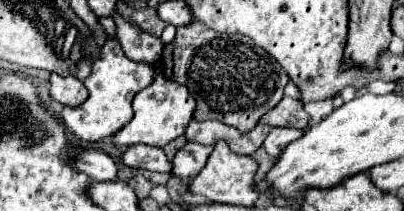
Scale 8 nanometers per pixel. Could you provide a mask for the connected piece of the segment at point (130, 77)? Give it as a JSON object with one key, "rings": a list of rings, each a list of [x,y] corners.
{"rings":[[[108,39],[102,47],[102,59],[94,61],[92,75],[84,81],[88,89],[88,99],[78,107],[64,107],[62,119],[66,127],[86,143],[96,143],[104,137],[116,135],[132,117],[132,99],[138,91],[146,89],[154,81],[154,65],[146,61],[132,61],[124,55],[116,39]]]}

